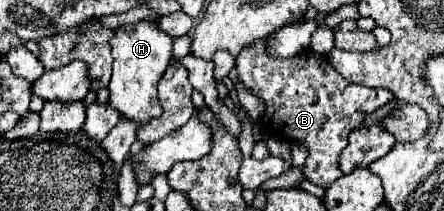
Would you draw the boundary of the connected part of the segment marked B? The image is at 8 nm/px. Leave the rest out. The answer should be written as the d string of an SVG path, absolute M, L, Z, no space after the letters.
M265 39L253 41L235 59L241 83L265 99L265 123L269 131L283 141L299 141L309 147L309 159L303 165L307 179L319 187L331 185L343 173L339 169L339 153L347 145L347 135L361 125L363 117L377 111L393 99L389 89L371 89L347 83L343 75L319 53L303 49L293 57L273 57L267 53Z

